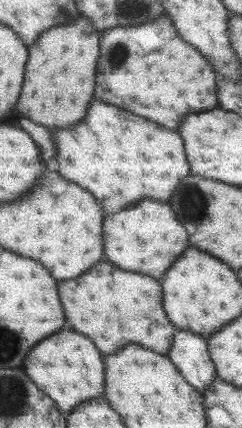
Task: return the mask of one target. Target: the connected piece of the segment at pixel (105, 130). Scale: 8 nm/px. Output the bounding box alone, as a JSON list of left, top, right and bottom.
[52,100,191,213]

